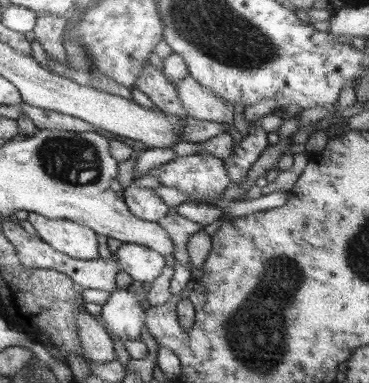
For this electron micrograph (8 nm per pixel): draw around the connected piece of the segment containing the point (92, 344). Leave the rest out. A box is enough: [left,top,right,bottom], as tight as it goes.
[77,304,117,364]

